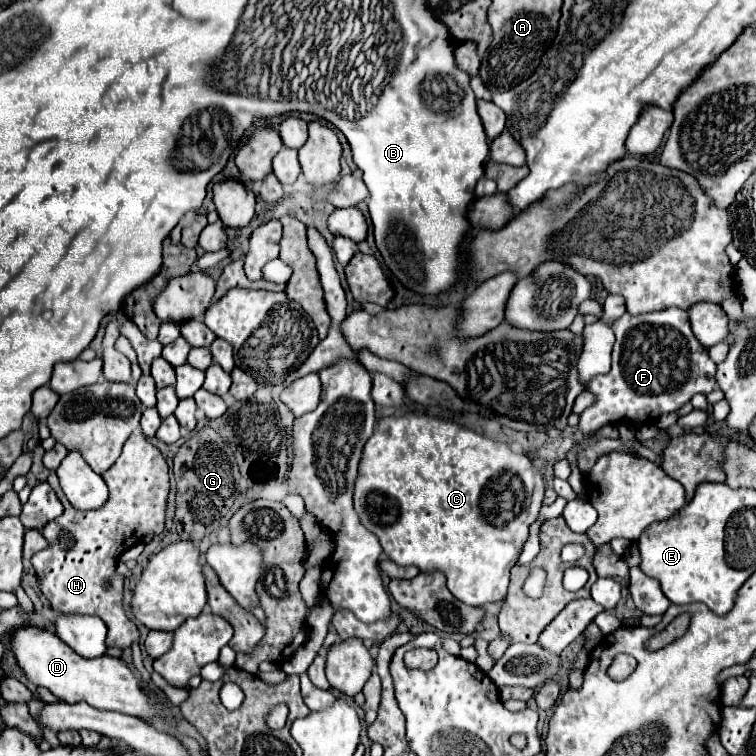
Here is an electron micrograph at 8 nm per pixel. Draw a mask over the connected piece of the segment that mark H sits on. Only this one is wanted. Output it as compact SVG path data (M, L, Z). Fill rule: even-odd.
M133 432L125 442L125 450L119 460L103 474L111 498L99 510L75 510L59 488L57 474L51 472L47 482L55 490L57 498L65 506L65 512L51 520L41 534L49 546L39 550L31 564L35 568L39 588L49 600L55 612L83 612L99 616L107 624L111 636L109 648L129 648L139 640L137 626L127 618L123 610L123 576L115 572L119 556L139 544L149 532L159 534L165 526L165 504L169 494L169 466L163 454L141 432ZM111 580L111 588L103 588L103 582Z

